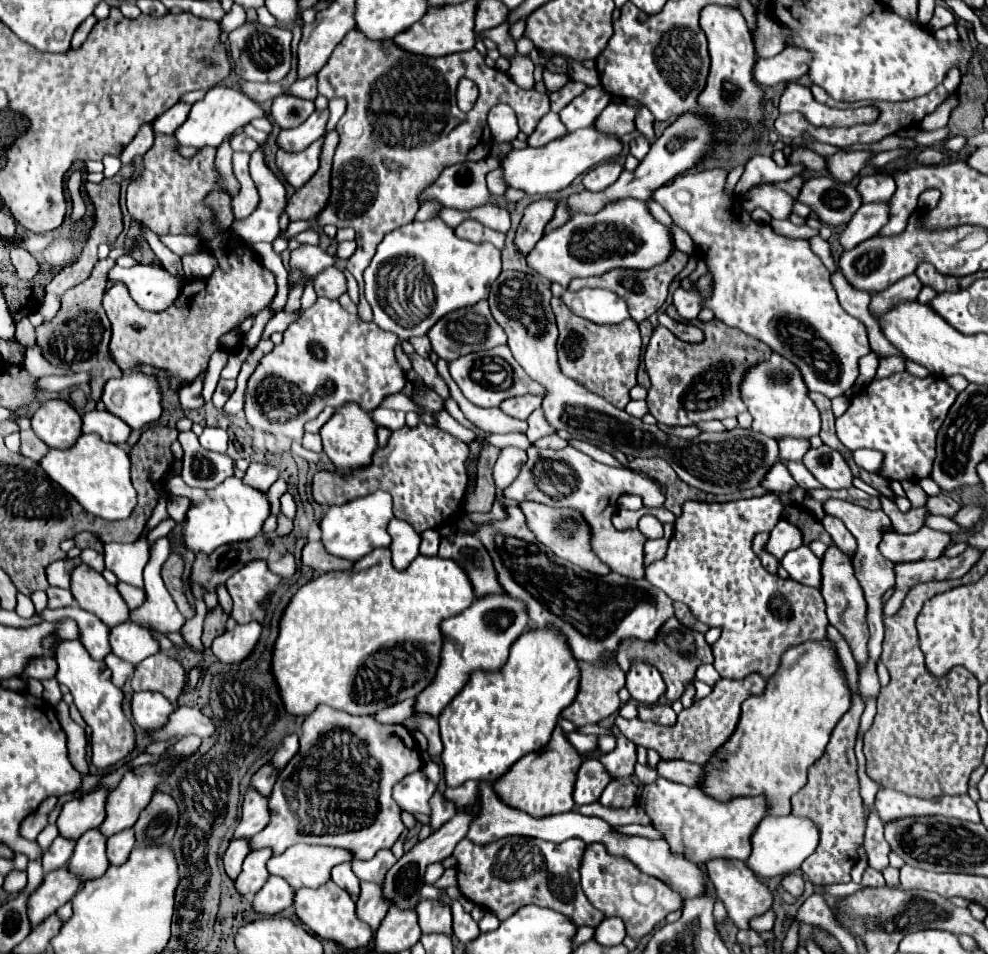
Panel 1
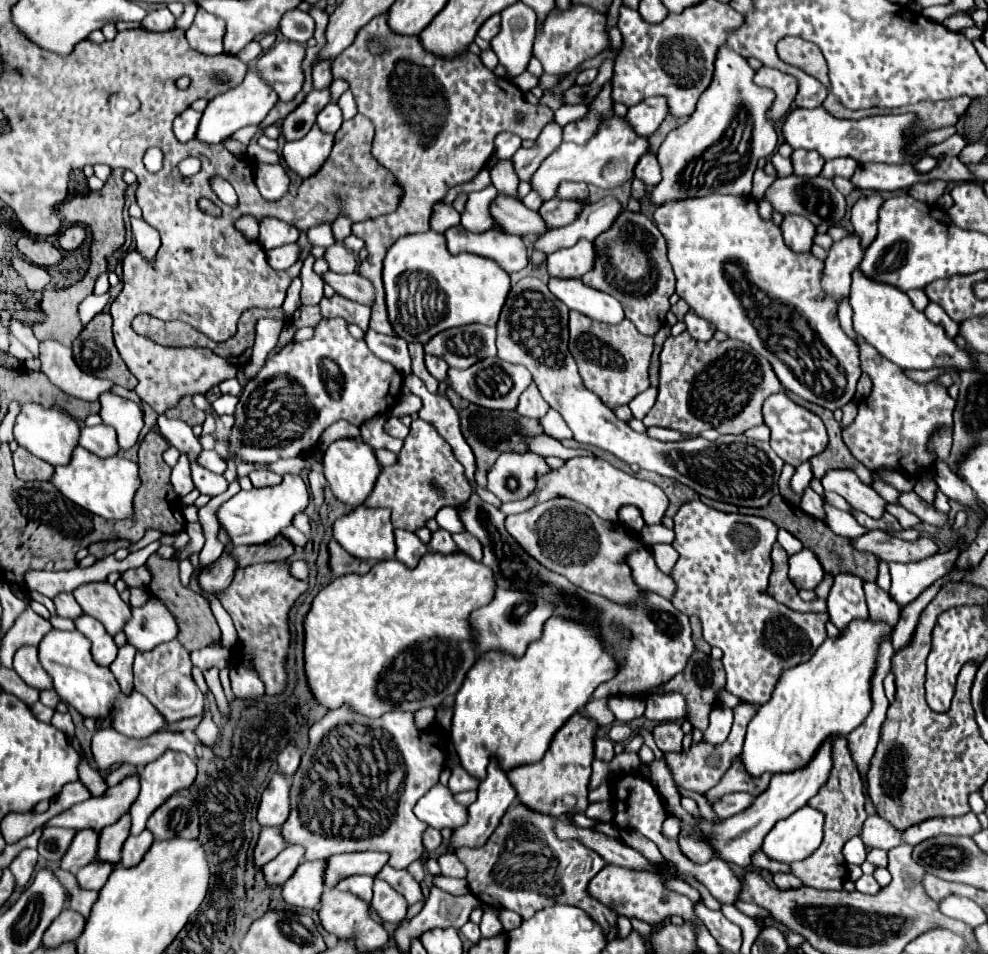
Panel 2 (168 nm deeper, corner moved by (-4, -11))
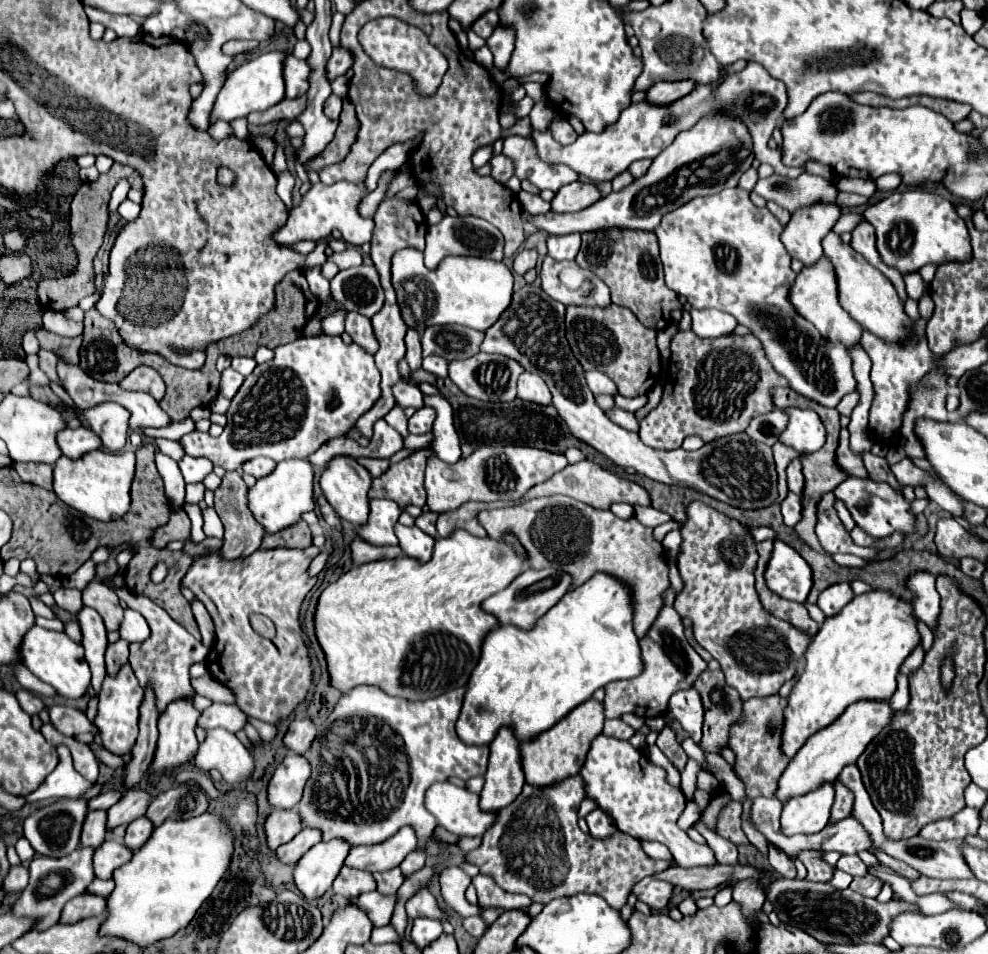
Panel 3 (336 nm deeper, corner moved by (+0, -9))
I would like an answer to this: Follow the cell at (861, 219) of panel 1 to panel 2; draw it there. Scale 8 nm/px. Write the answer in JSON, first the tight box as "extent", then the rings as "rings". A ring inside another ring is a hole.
{"extent":[822,234,864,300],"rings":[[[848,234],[840,242],[832,244],[832,248],[828,250],[828,258],[824,260],[826,268],[822,272],[822,288],[828,296],[832,296],[834,300],[848,296],[852,270],[856,270],[862,256],[864,248],[860,246],[856,234]]]}

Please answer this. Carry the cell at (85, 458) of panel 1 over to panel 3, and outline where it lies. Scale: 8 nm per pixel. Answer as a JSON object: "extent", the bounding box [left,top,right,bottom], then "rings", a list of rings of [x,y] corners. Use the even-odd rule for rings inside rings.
{"extent":[54,450,136,522],"rings":[[[92,450],[78,460],[62,456],[54,464],[54,492],[64,504],[86,516],[92,516],[94,520],[108,522],[122,518],[130,510],[130,484],[134,476],[134,462],[136,460],[132,450],[118,454]]]}

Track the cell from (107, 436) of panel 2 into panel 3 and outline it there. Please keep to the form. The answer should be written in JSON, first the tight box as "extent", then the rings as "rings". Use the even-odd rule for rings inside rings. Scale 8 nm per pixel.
{"extent":[56,428,102,460],"rings":[[[66,428],[62,430],[58,436],[56,436],[56,444],[60,448],[60,452],[72,460],[84,456],[86,452],[90,450],[96,450],[102,446],[100,438],[92,432],[92,430],[86,430],[86,428]]]}

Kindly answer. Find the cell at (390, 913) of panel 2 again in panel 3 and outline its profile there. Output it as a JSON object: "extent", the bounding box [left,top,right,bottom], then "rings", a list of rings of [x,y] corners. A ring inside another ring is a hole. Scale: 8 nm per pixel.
{"extent":[372,868,404,894],"rings":[[[392,868],[392,870],[386,870],[386,872],[374,872],[372,876],[374,876],[378,890],[382,894],[396,894],[398,888],[402,886],[402,882],[404,882],[400,868]]]}

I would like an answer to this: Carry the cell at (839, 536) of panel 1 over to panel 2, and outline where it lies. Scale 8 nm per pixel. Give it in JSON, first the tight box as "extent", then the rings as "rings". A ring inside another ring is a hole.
{"extent":[800,488,826,522],"rings":[[[806,488],[806,490],[804,490],[804,496],[802,496],[802,502],[800,502],[800,508],[802,508],[806,514],[814,516],[816,520],[826,522],[824,500],[822,500],[822,496],[818,496],[812,488]]]}

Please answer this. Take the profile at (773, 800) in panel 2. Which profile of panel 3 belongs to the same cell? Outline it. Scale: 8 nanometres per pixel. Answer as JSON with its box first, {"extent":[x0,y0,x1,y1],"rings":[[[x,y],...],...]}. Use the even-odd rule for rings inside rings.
{"extent":[776,700,896,802],"rings":[[[858,700],[846,708],[846,712],[830,726],[826,726],[822,732],[814,734],[804,748],[792,758],[788,768],[784,770],[780,778],[780,786],[776,792],[776,798],[780,802],[786,802],[790,796],[806,794],[814,788],[818,788],[824,782],[834,782],[840,770],[846,764],[854,764],[858,756],[866,750],[866,746],[878,736],[878,732],[892,722],[892,716],[896,710],[886,700]]]}

